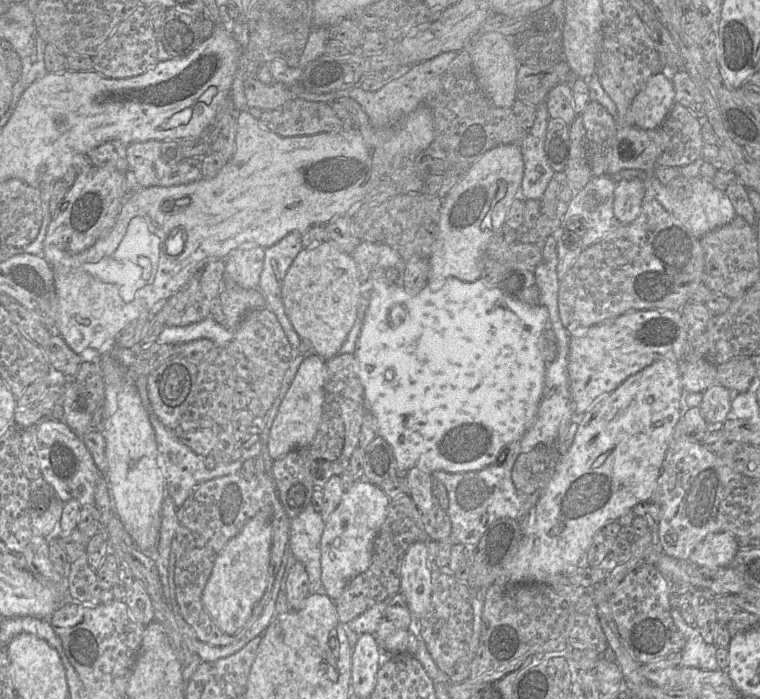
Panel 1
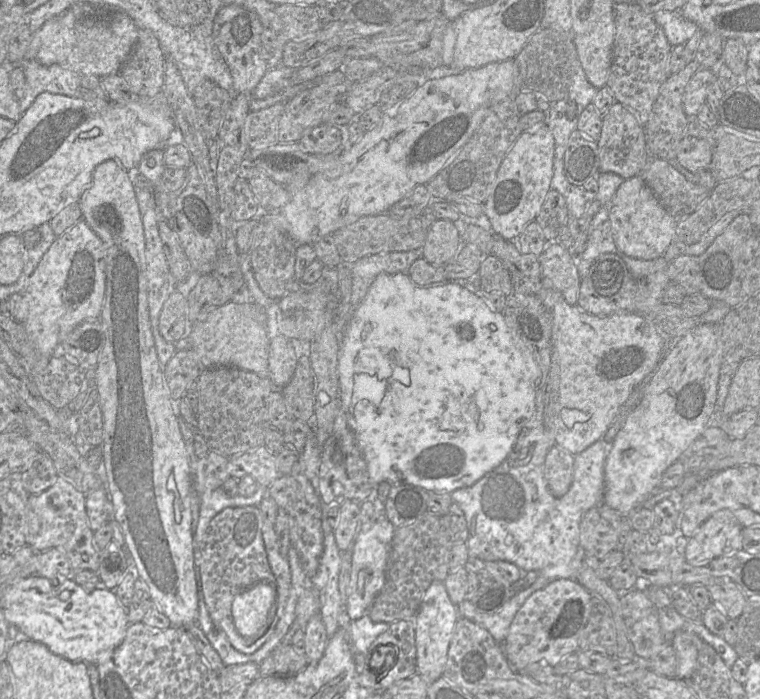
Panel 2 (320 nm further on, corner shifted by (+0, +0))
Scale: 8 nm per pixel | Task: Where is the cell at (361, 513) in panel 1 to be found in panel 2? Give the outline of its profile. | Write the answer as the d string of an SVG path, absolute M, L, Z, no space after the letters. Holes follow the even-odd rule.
M388 520L377 521L372 527L361 527L352 544L352 568L346 612L351 620L361 618L385 584L389 555L395 527Z

